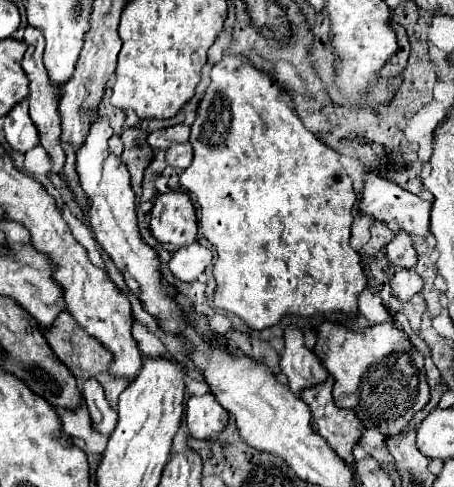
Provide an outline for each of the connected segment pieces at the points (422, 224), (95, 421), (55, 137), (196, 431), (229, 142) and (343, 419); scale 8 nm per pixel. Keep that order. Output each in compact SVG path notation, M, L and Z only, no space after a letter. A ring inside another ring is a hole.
M365 169L365 173L363 173L363 185L359 189L359 211L363 215L373 217L373 221L393 225L393 229L401 229L411 235L427 235L429 233L431 203L405 191L395 181L383 177L377 169Z
M93 379L83 381L83 397L91 415L91 425L101 435L111 435L117 423L117 411L113 411L103 395L103 387Z
M27 25L25 27L25 37L23 37L25 45L27 45L27 51L25 51L25 57L23 57L23 71L27 73L29 77L29 115L33 119L33 123L37 125L39 129L39 137L41 137L41 147L45 147L45 151L49 153L51 161L53 161L53 173L61 173L61 167L65 163L65 153L61 149L61 143L59 143L59 135L61 135L61 117L59 117L59 101L61 101L61 91L59 87L53 87L53 83L49 83L49 75L45 71L45 65L43 65L43 47L45 47L45 39L41 35L39 29Z
M205 393L201 397L189 397L185 407L185 421L193 437L209 439L227 425L229 413L217 403L213 393Z
M225 55L219 63L213 65L211 69L211 85L207 87L199 109L197 109L197 119L191 125L191 137L189 143L193 145L195 157L193 163L181 173L179 183L183 189L187 189L191 195L195 195L197 205L199 205L199 229L201 235L215 247L217 251L217 261L213 267L213 275L217 281L215 287L215 307L223 309L225 313L237 315L245 321L245 325L253 331L261 331L265 327L277 325L283 317L293 315L293 317L315 317L323 313L335 313L335 311L345 311L351 319L357 317L357 297L359 293L367 287L367 277L361 267L361 255L349 245L351 239L351 225L353 225L353 209L357 205L357 195L353 191L353 181L345 173L339 153L325 143L321 143L305 125L303 121L295 115L295 111L289 107L289 103L279 99L279 87L271 77L261 75L253 65L239 57Z
M333 379L323 385L305 389L301 399L311 409L311 427L333 447L333 451L349 465L355 465L353 447L363 437L363 427L351 409L337 409L333 403Z

